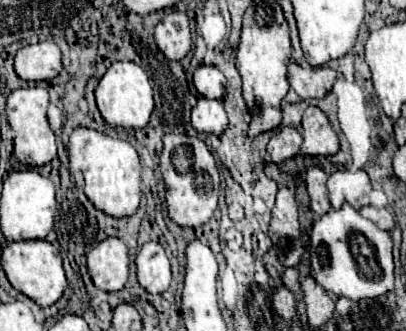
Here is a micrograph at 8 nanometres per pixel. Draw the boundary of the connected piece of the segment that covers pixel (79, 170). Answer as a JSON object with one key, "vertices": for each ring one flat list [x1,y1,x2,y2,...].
{"vertices":[[75,129,69,137,69,171,75,179,81,179,83,183,83,193,87,199,103,213,111,217,129,217,137,211,139,201,141,201,141,165,139,165,139,155,133,145,121,139,107,137,103,133,97,133,93,129]]}

